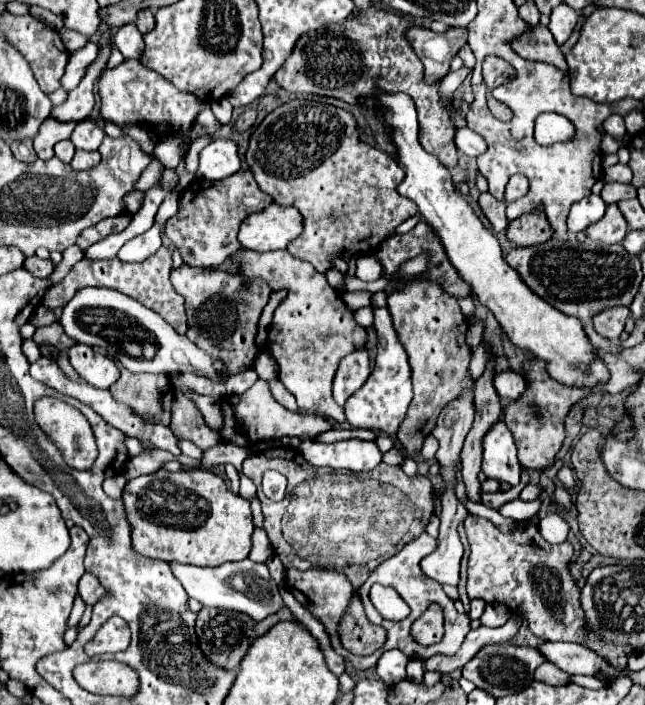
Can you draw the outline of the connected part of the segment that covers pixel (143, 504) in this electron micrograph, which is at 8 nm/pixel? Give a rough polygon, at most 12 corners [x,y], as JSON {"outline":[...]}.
{"outline":[[158,469],[126,483],[136,553],[242,561],[252,509],[220,475]]}

